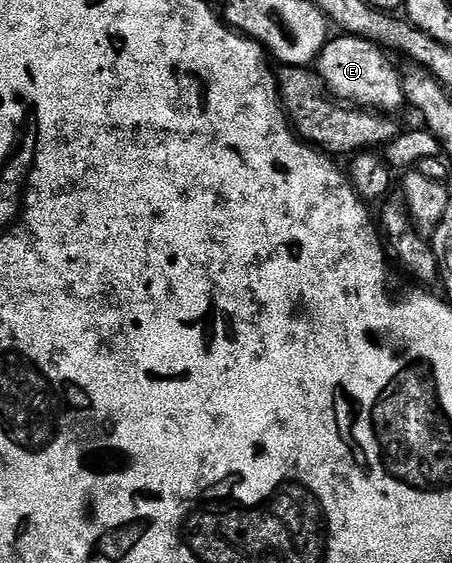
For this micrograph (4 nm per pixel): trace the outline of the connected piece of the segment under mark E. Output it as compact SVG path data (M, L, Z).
M333 36L323 48L315 69L334 98L374 112L397 112L406 105L402 71L389 63L390 55L365 38Z

